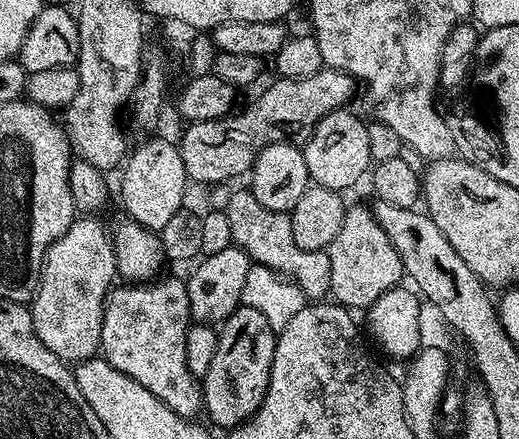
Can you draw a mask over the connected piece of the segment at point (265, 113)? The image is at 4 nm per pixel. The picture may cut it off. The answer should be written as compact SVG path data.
M322 66L317 73L309 77L299 77L294 80L275 79L270 88L265 88L245 109L234 111L221 120L208 120L198 124L189 124L186 132L179 139L181 157L185 167L186 177L190 181L198 180L201 184L221 184L224 180L233 180L236 176L241 176L250 171L255 162L255 158L267 146L272 144L283 144L286 142L297 142L308 137L313 131L313 127L327 114L335 110L346 107L353 96L355 81L346 72L340 72L334 68Z

